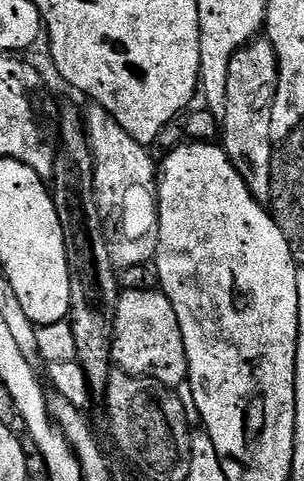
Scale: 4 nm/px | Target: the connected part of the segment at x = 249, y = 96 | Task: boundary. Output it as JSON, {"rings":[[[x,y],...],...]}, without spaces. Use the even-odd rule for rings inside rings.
{"rings":[[[254,40],[243,47],[231,60],[231,68],[227,72],[227,100],[225,101],[225,142],[223,149],[231,160],[233,167],[239,172],[241,179],[247,184],[251,196],[262,204],[268,203],[271,192],[271,168],[275,143],[271,136],[271,108],[277,99],[277,85],[279,84],[279,68],[275,48],[267,40]]]}

